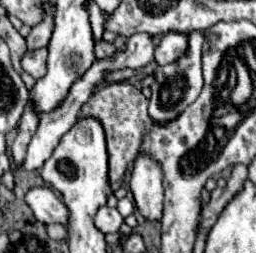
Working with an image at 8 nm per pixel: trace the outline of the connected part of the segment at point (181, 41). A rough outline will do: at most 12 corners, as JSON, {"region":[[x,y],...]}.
{"region":[[169,31],[155,49],[155,61],[167,65],[187,49],[187,35]]}

